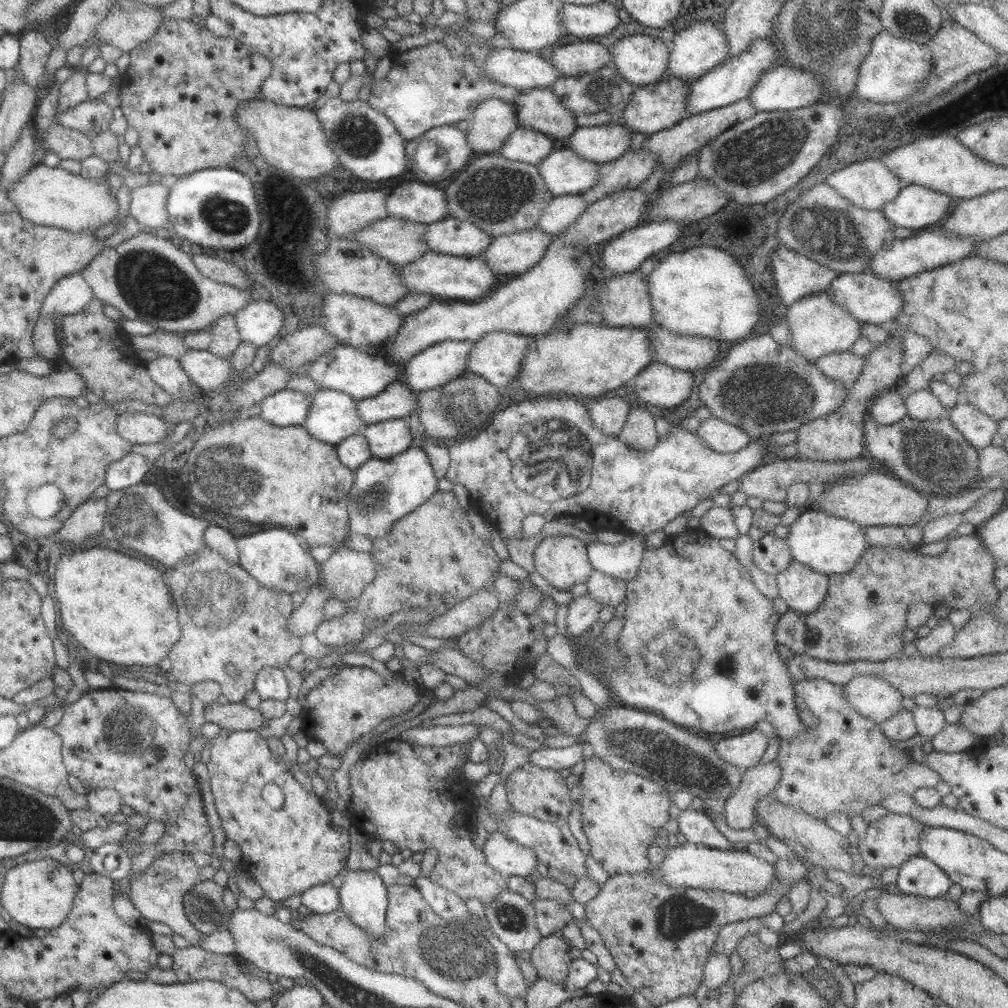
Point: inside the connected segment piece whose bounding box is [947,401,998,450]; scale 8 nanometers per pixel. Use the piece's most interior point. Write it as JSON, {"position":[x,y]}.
{"position":[978,430]}

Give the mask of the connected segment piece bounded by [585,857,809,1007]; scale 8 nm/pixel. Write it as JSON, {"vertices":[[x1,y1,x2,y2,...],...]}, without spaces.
{"vertices":[[800,857,796,860,779,858,773,864,775,870,773,885,766,891,757,893,753,898,721,890,703,890,683,886,675,888,665,885,659,879,655,880,655,877,645,872,615,874,608,878,591,900,588,900,585,905,585,914,588,924,600,934,617,970,620,970,626,981,636,992,642,994,651,1007,659,1006,680,996,694,995,702,980,703,969,719,929,729,923,765,916,775,911,777,901,786,894,788,886,795,885,802,877,807,876,809,864,804,862,805,860]]}

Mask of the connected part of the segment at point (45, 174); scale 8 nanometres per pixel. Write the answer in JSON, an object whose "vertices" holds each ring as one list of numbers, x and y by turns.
{"vertices":[[42,164,29,167,26,171,6,194,23,220,42,227,81,232,85,229,95,231,116,215,116,192,108,186,106,176,89,180,59,167,49,168]]}

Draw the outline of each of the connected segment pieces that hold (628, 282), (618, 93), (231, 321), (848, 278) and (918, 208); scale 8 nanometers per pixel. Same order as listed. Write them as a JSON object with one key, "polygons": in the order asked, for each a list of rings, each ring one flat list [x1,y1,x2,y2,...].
{"polygons":[[[631,271,606,279,598,293,603,325,647,327,653,322,644,277]],[[606,64,592,73,587,73,576,77,559,77,550,87,563,104,567,111,573,114,581,112,605,112,611,114,614,118,619,118,620,113,627,106,635,86,622,79,616,72,613,64]],[[221,315,209,328,212,334,207,350,218,357,229,357,240,343,235,315]],[[840,273,829,284,828,295,840,307,853,315,861,324,886,325,902,309,902,296,897,290,898,281,880,279,871,273]],[[904,184,897,197,881,211,895,228,926,230,936,227,947,216,951,199,935,190]]]}

